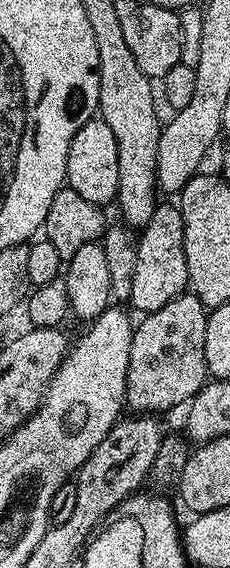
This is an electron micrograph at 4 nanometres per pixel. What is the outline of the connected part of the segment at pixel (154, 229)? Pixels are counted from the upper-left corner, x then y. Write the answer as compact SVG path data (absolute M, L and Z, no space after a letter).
M156 205L153 220L142 227L135 243L137 252L137 268L133 268L133 292L130 305L140 310L140 315L146 316L165 308L169 300L188 289L187 265L185 264L185 232L183 217L178 205Z

